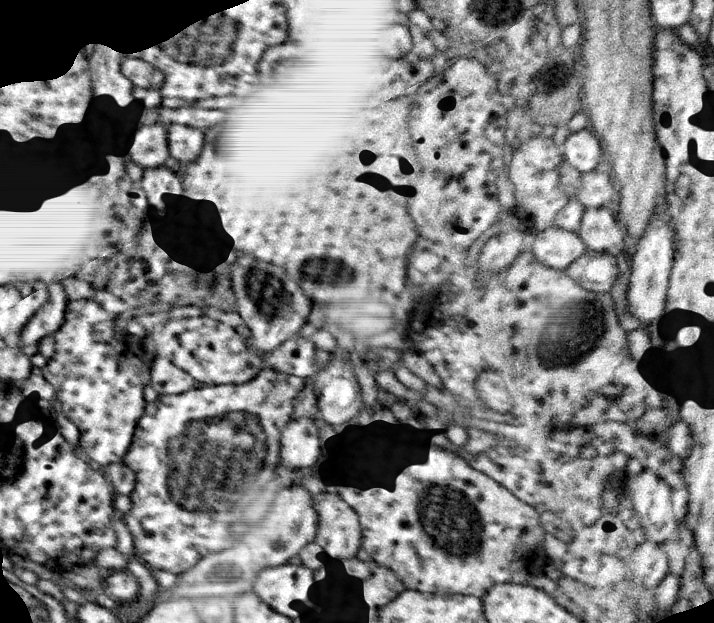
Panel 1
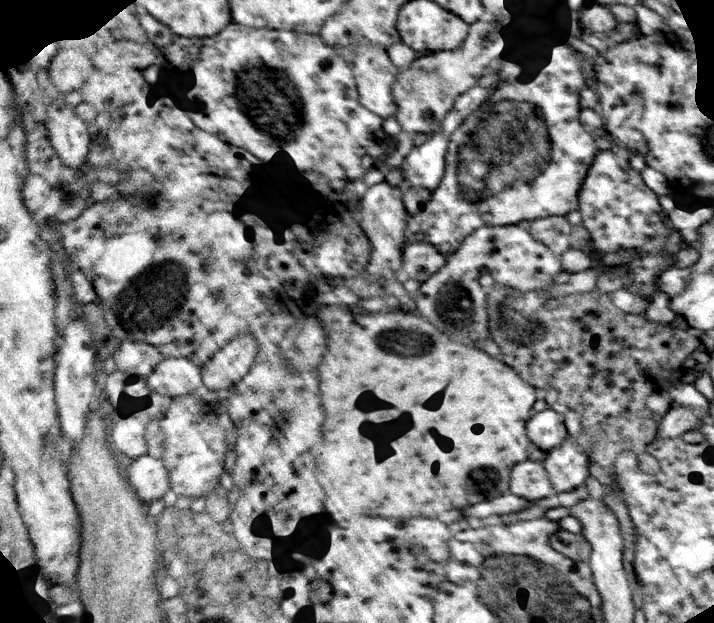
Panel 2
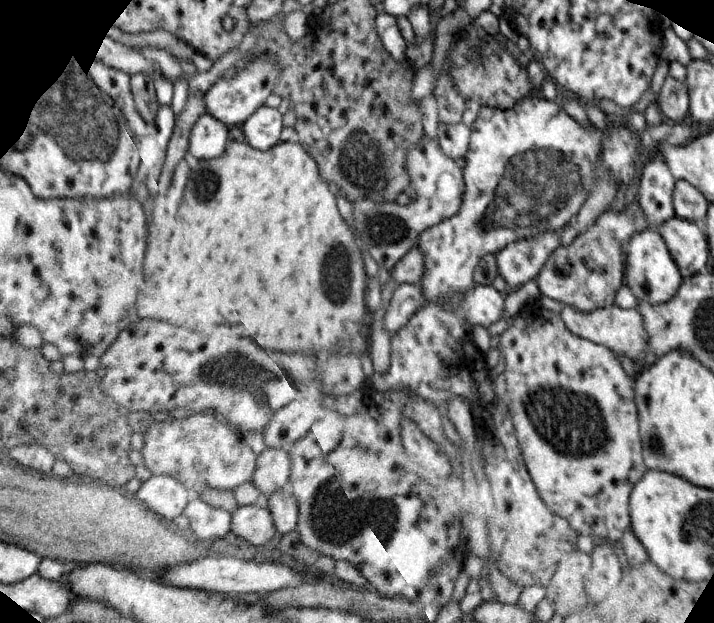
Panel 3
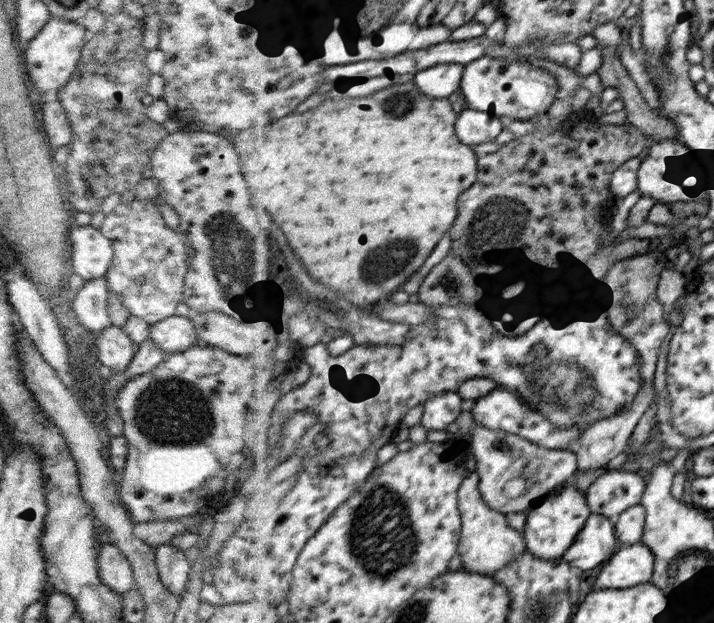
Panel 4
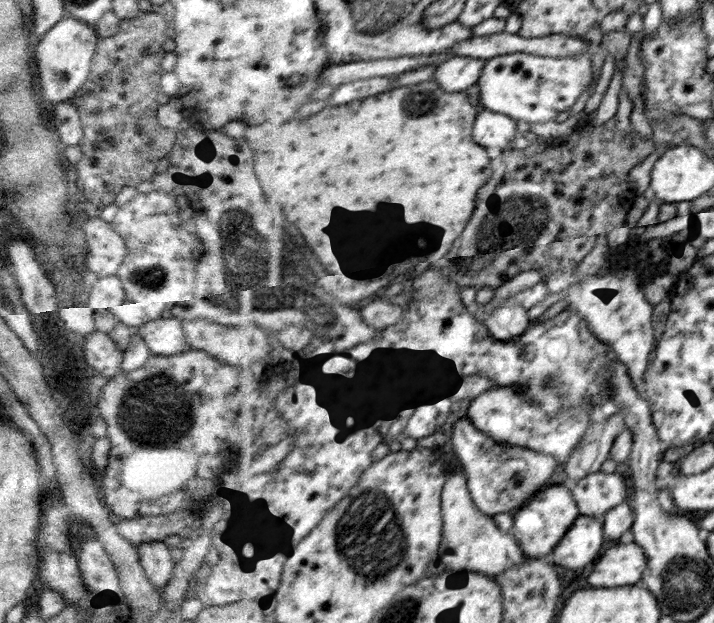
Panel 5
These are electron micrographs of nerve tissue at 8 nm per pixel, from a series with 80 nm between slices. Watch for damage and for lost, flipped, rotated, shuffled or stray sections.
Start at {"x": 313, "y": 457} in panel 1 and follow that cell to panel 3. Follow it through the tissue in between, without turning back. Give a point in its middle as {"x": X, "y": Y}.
{"x": 517, "y": 265}

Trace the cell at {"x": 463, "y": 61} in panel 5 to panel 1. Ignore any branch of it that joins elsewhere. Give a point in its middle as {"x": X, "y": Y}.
{"x": 185, "y": 144}

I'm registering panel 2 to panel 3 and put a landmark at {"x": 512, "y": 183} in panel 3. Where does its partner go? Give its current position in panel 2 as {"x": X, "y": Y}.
{"x": 508, "y": 173}

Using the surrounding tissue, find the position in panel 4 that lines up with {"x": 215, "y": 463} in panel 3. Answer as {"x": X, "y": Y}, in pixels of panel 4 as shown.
{"x": 146, "y": 283}

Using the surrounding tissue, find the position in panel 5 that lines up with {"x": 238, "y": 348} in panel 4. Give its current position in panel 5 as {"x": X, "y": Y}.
{"x": 224, "y": 350}

